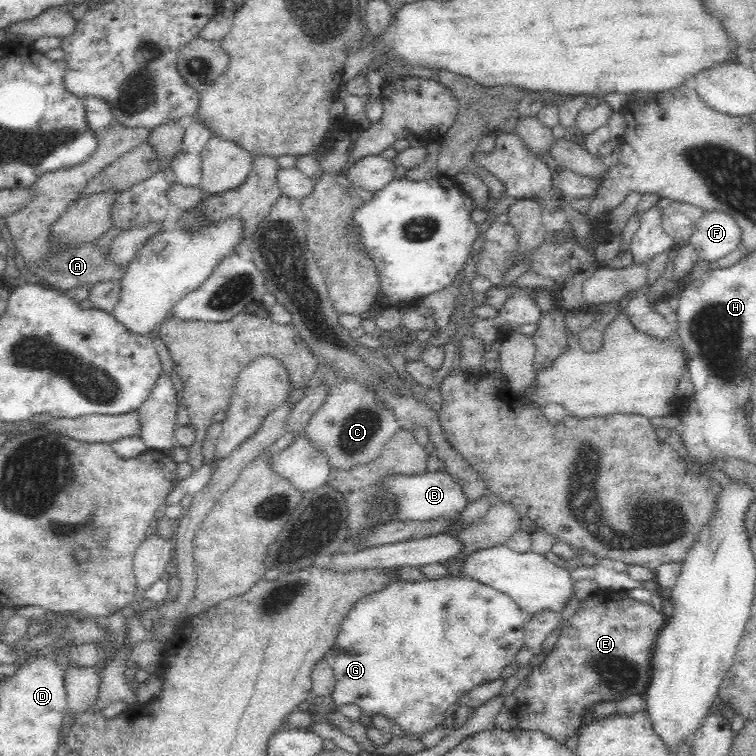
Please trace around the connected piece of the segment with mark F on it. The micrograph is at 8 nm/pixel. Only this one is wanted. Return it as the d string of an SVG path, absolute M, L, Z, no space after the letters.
M705 210L689 236L699 260L720 260L742 243L742 227L728 213Z

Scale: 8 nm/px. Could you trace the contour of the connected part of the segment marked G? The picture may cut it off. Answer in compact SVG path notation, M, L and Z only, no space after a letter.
M448 574L438 578L388 582L381 590L352 602L341 615L335 630L330 657L336 706L356 704L362 711L392 718L413 738L436 728L447 708L456 704L476 686L498 680L506 666L514 663L515 654L525 644L523 631L527 616L520 606L497 588L488 586L478 577Z

